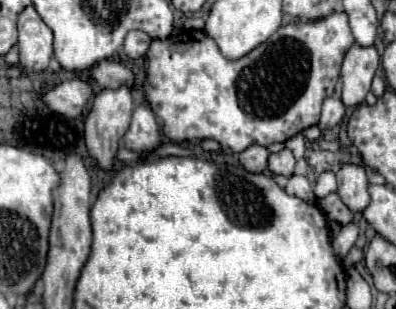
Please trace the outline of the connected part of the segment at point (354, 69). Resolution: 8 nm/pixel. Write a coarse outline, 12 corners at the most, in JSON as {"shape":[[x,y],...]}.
{"shape":[[353,44],[341,68],[341,100],[359,106],[379,66],[375,46]]}

